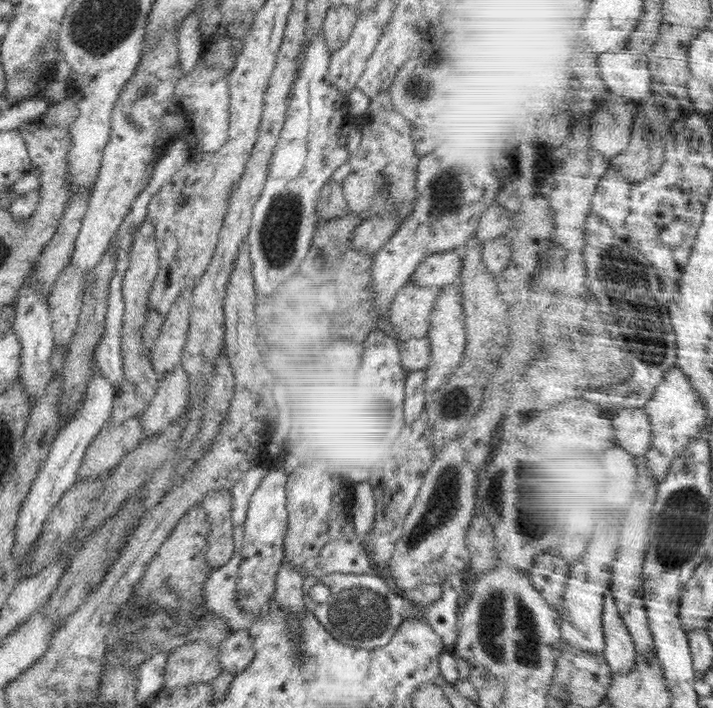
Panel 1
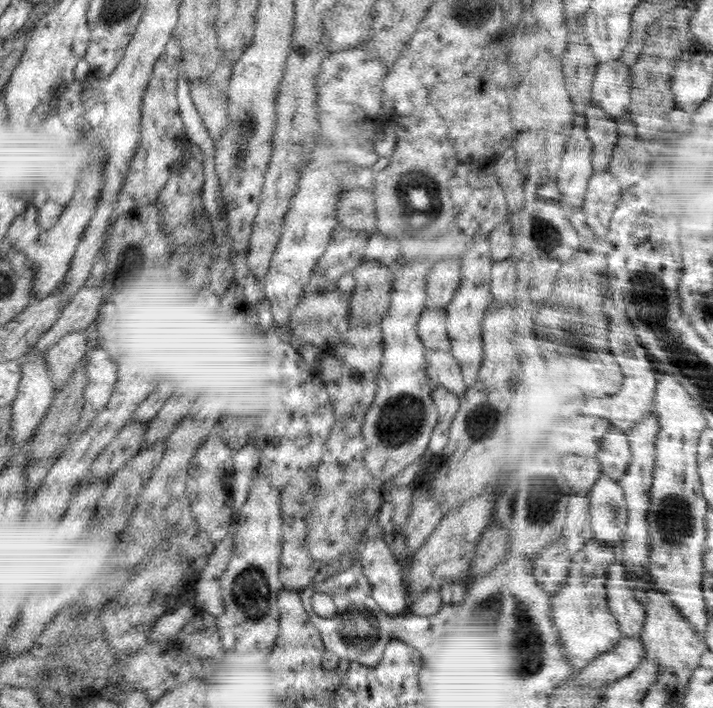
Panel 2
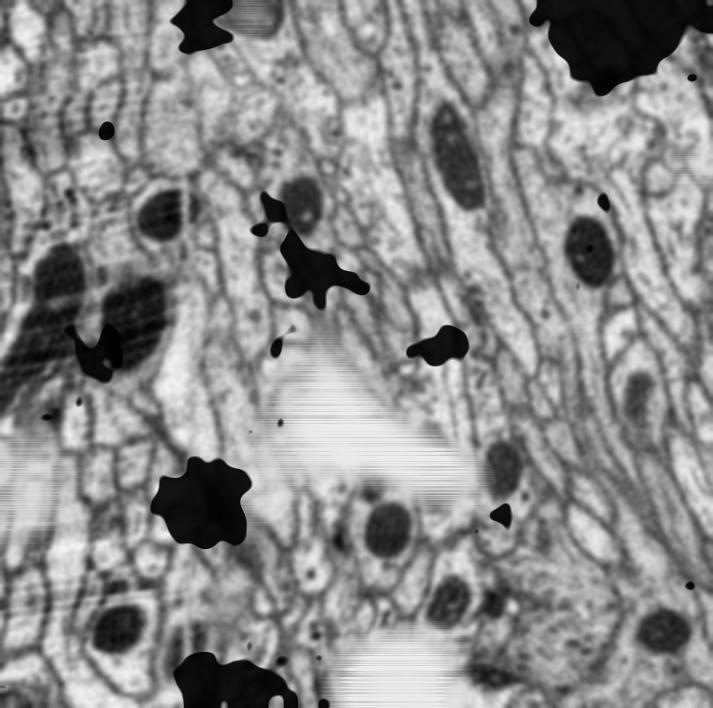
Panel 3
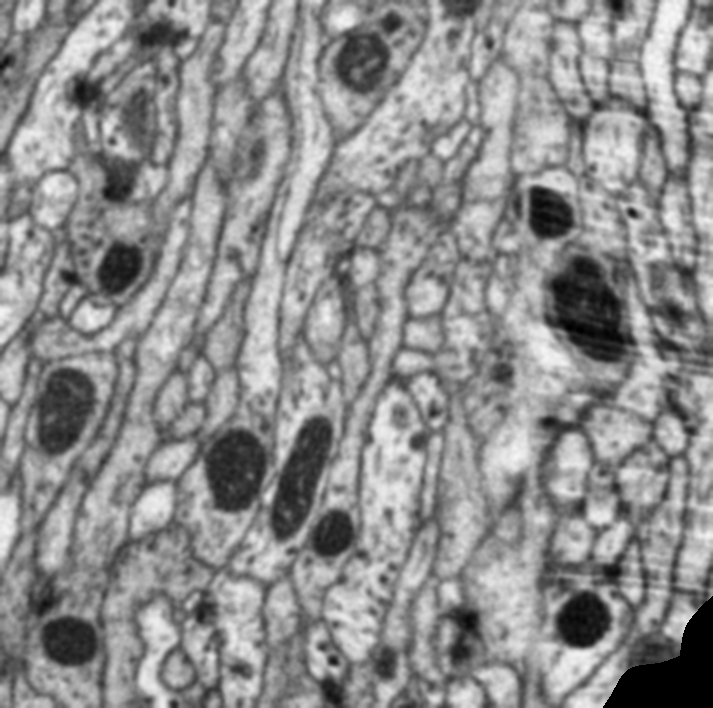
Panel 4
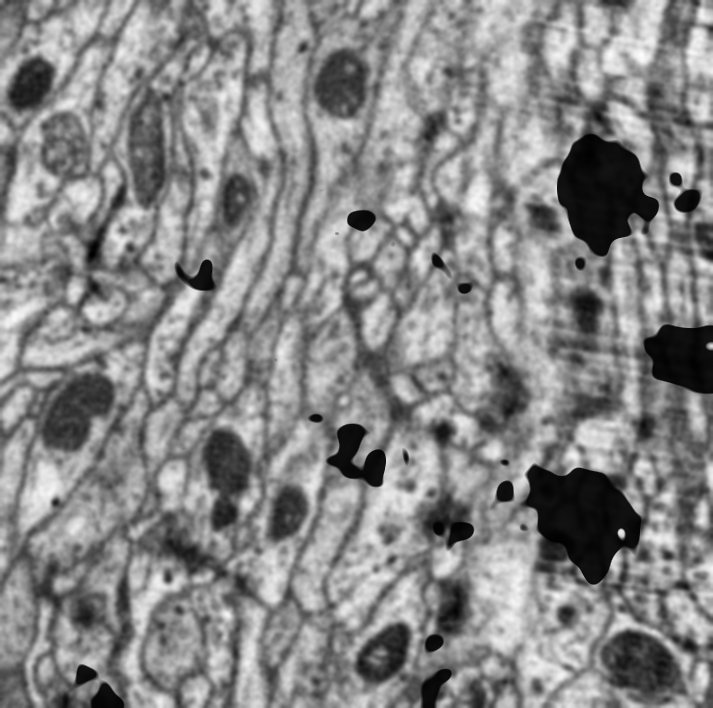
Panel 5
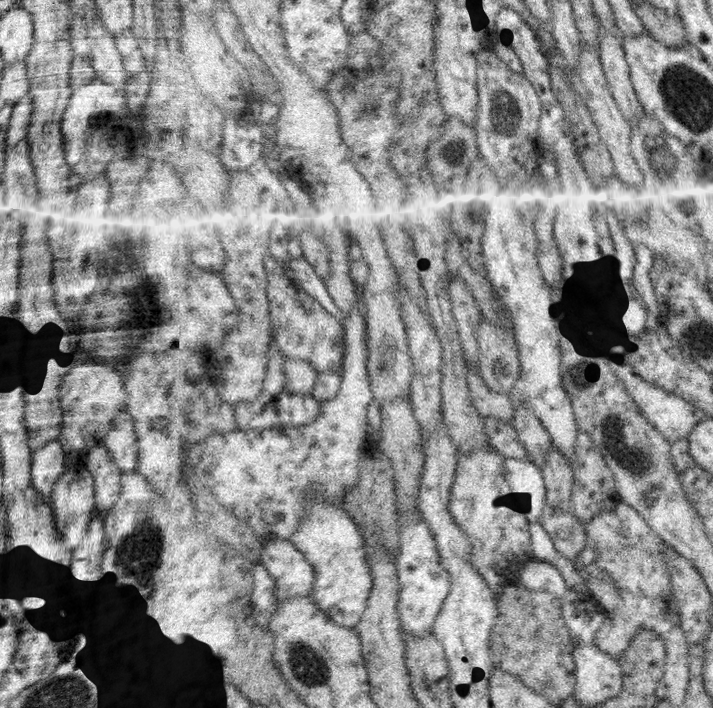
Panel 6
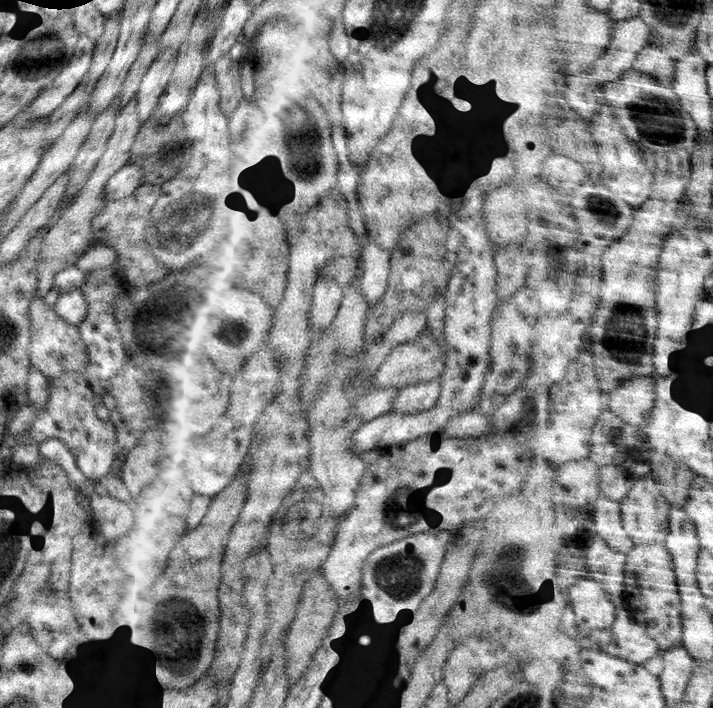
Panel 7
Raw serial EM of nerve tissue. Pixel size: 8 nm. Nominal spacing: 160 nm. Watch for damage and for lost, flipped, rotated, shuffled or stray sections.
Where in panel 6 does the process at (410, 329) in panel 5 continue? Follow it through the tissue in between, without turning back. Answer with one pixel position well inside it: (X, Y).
(299, 326)

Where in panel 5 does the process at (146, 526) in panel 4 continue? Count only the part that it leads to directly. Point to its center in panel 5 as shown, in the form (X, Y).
(170, 482)

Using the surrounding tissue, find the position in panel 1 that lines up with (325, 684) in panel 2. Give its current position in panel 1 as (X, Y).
(330, 675)

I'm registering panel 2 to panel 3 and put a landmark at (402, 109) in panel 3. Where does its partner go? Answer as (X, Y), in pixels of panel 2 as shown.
(302, 100)

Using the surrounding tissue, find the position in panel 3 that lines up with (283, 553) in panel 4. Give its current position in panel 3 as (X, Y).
(428, 550)

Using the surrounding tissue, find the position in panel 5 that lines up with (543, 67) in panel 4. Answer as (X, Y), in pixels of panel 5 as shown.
(533, 71)

